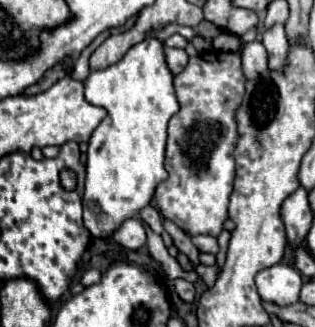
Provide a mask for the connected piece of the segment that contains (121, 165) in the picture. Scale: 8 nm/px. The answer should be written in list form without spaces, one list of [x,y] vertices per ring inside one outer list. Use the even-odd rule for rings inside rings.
[[[145,38],[143,42],[129,48],[129,52],[113,66],[91,72],[85,80],[85,98],[91,104],[101,104],[107,110],[103,122],[95,128],[89,140],[87,152],[87,178],[83,194],[83,222],[95,238],[109,238],[123,220],[133,218],[153,198],[153,192],[167,172],[163,168],[167,122],[179,112],[179,102],[173,88],[173,74],[163,54],[163,42],[157,38]]]

